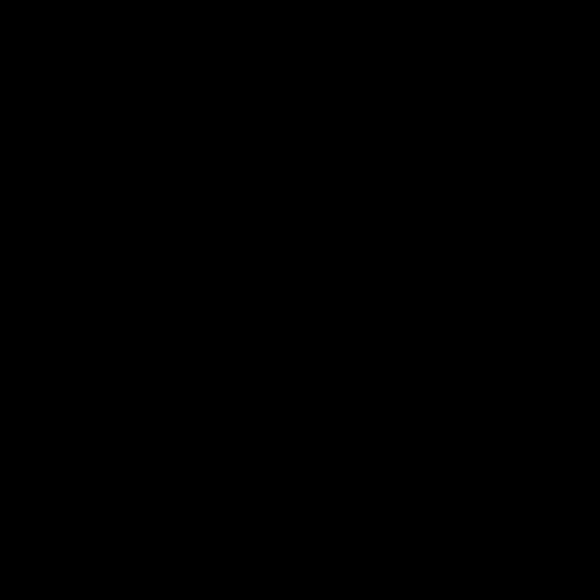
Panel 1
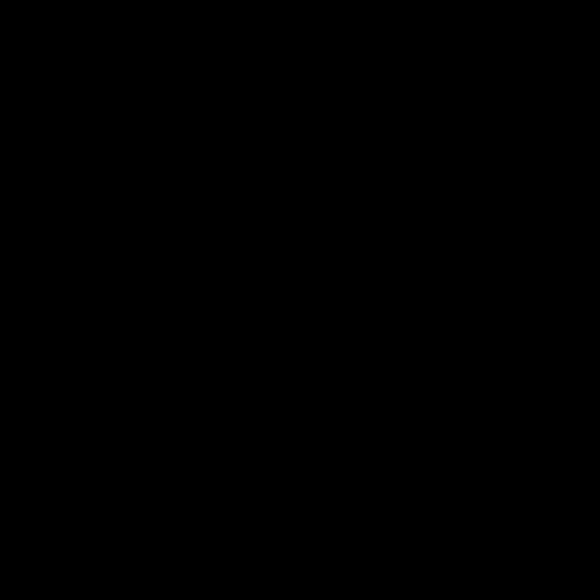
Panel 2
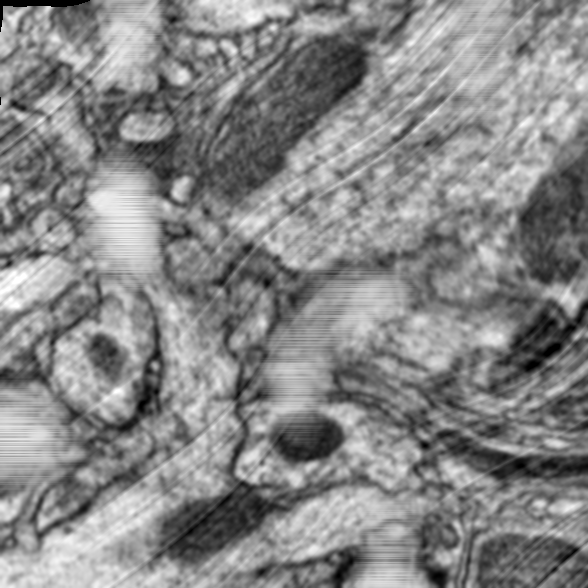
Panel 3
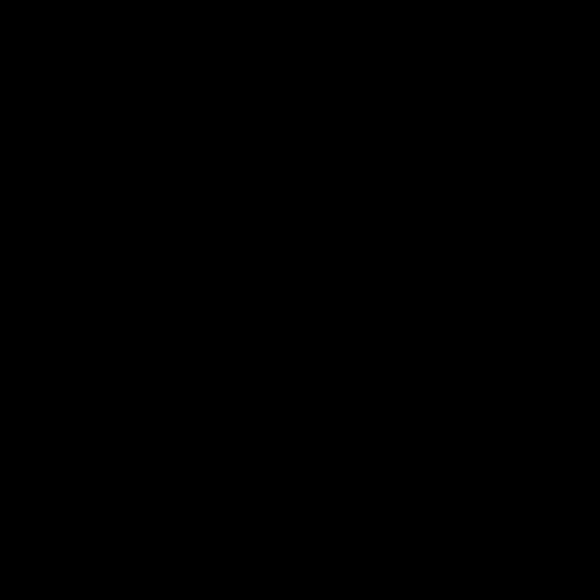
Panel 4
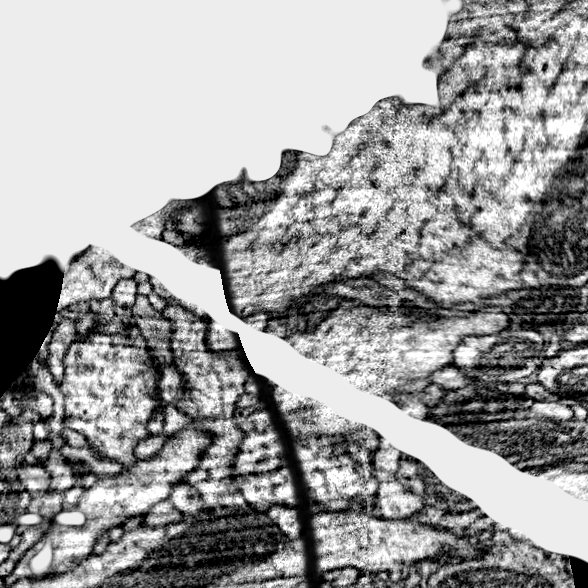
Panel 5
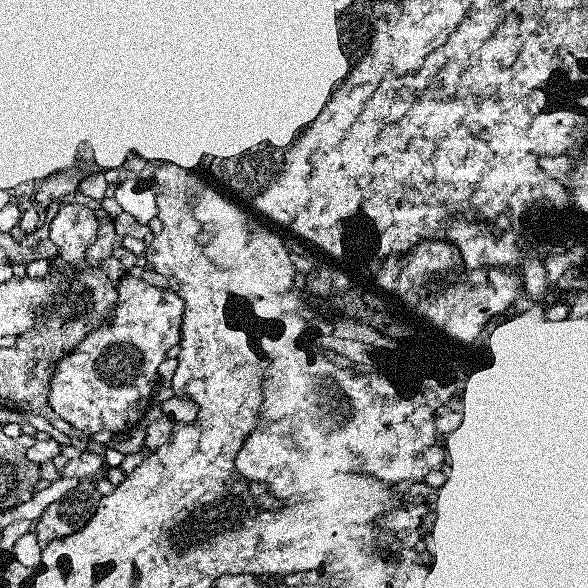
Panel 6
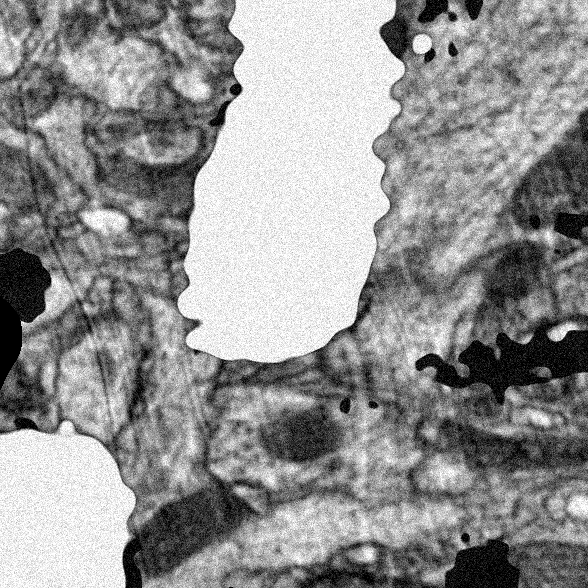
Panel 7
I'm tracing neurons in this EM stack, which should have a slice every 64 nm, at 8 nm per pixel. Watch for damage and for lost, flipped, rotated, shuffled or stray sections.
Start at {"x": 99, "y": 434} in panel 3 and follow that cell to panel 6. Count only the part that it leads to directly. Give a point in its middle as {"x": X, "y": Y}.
{"x": 134, "y": 445}

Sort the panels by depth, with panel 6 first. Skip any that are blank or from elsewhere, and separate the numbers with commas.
6, 3, 7, 5

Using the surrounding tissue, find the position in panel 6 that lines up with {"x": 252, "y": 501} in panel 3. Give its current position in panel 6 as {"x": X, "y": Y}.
{"x": 252, "y": 499}

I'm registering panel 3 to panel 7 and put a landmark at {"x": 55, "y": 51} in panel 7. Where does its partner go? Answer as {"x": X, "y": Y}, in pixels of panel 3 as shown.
{"x": 51, "y": 29}

